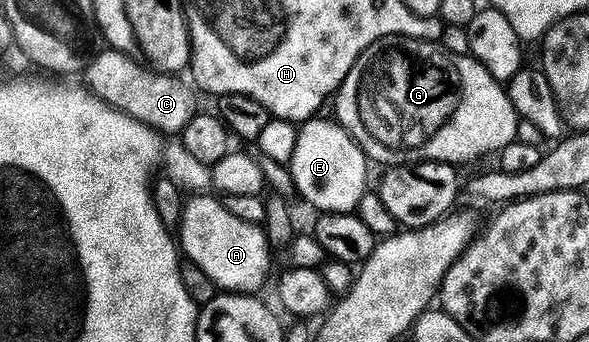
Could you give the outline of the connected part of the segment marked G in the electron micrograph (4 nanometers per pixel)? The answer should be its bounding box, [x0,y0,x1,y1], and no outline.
[334,37,521,169]

